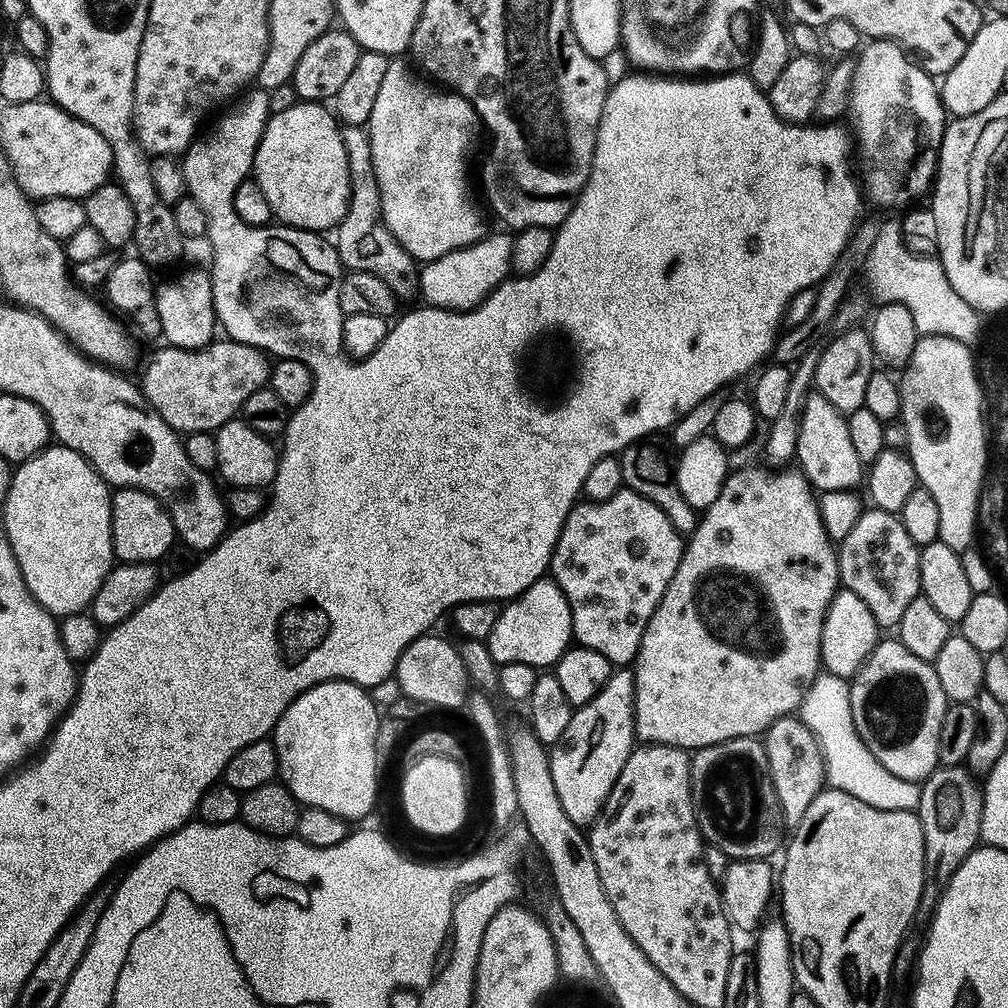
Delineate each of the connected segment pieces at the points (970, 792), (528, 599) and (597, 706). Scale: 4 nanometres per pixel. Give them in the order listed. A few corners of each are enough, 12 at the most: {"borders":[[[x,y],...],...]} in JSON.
{"borders":[[[964,764],[920,784],[920,912],[981,843],[981,781]],[[535,580],[486,641],[499,665],[555,665],[573,643],[566,594]],[[616,670],[551,745],[570,822],[592,825],[637,743],[636,678]]]}

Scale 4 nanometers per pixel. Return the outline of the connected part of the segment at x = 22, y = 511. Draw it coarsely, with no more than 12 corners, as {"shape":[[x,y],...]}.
{"shape":[[69,448],[13,471],[2,516],[32,597],[84,612],[112,496]]}

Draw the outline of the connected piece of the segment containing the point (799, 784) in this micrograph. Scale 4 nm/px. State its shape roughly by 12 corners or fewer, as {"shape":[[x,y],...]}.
{"shape":[[799,715],[762,733],[783,827],[826,787],[824,755]]}

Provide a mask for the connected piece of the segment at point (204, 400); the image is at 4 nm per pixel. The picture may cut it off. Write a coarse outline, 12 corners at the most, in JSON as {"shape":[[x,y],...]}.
{"shape":[[161,346],[138,387],[178,434],[237,419],[270,380],[259,348]]}

